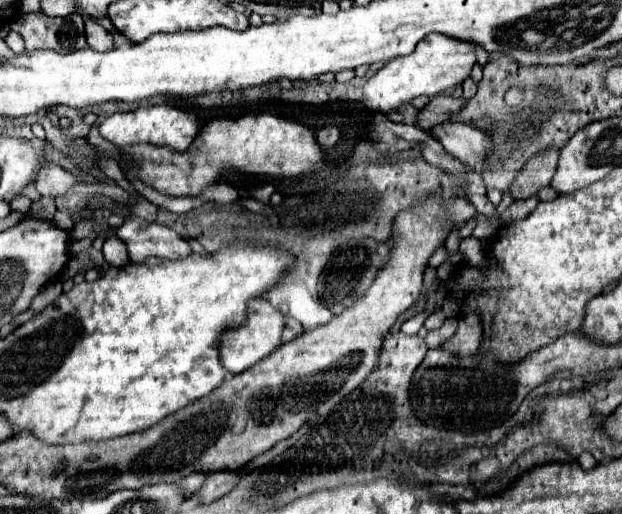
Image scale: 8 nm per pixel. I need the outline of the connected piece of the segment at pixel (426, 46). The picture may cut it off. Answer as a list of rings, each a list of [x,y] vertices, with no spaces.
[[[427,35],[411,55],[391,59],[381,71],[377,71],[363,87],[365,101],[369,109],[389,113],[395,107],[419,97],[435,97],[441,91],[447,93],[453,87],[461,85],[475,65],[475,47],[473,43],[463,43],[461,39],[447,39],[445,35]]]

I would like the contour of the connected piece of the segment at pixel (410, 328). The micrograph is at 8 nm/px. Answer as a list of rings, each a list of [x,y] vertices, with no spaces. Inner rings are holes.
[[[420,313],[405,321],[401,326],[401,331],[406,334],[417,334],[424,326],[425,319],[428,314]]]

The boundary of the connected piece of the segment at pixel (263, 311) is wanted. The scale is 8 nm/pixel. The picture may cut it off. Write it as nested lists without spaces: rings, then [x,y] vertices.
[[[263,297],[253,299],[247,305],[247,323],[241,323],[239,327],[227,327],[227,333],[221,335],[219,355],[221,355],[223,367],[229,373],[243,373],[245,369],[253,367],[255,363],[265,359],[269,353],[273,353],[275,347],[279,347],[283,329],[285,329],[285,315],[279,309],[271,307],[267,299]]]

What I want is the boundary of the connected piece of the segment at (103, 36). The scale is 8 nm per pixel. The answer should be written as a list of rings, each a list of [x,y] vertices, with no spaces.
[[[89,19],[85,23],[85,35],[87,35],[87,43],[89,43],[91,49],[95,49],[95,51],[109,51],[109,49],[113,49],[113,33],[103,29],[93,19]]]

